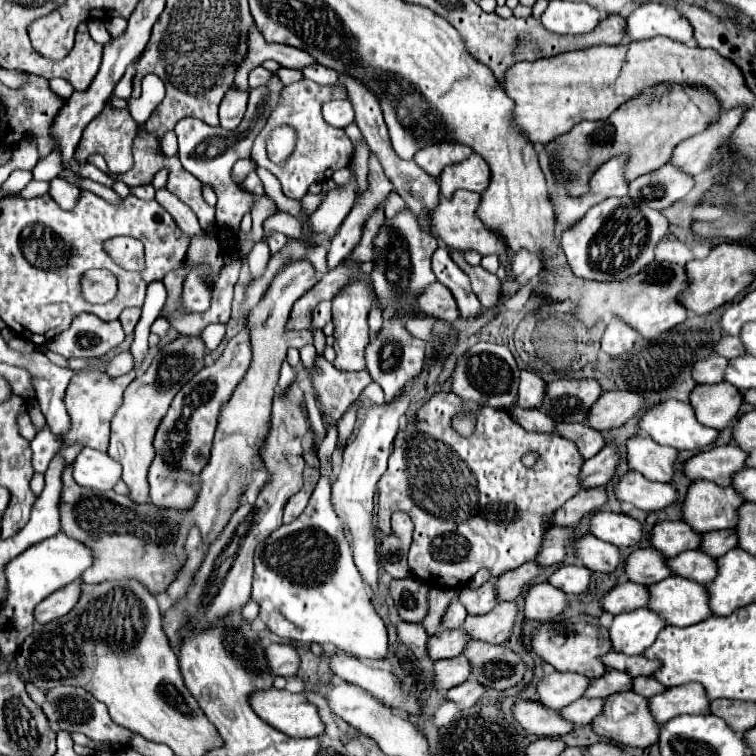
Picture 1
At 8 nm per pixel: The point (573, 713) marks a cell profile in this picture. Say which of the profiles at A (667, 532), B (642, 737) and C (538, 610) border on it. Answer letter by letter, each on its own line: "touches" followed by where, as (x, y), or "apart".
A: apart
B: touches (600, 713)
C: apart

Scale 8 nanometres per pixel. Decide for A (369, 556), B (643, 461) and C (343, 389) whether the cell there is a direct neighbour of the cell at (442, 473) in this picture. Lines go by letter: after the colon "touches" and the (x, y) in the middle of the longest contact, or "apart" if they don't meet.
A: touches (388, 458)
B: apart
C: apart

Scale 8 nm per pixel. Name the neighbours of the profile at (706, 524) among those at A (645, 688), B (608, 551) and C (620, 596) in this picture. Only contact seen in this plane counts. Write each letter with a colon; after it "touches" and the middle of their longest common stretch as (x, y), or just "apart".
A: apart
B: apart
C: apart

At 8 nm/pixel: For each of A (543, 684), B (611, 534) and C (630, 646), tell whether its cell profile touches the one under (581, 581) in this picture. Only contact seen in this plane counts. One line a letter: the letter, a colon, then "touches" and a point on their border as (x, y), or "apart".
A: apart
B: apart
C: apart

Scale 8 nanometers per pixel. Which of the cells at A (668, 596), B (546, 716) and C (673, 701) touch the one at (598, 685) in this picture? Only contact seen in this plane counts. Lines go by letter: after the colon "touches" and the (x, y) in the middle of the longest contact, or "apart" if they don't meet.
A: apart
B: apart
C: apart

